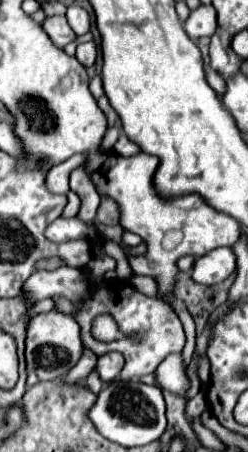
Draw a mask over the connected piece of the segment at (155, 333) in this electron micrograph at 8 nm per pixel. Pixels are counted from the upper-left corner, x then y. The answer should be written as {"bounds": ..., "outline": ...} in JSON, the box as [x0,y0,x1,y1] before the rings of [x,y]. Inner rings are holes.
{"bounds":[53,281,185,379],"outline":[[[109,281],[107,289],[103,289],[103,291],[91,289],[91,291],[87,291],[87,295],[83,297],[83,301],[79,305],[73,305],[63,297],[53,297],[53,299],[57,301],[59,311],[75,315],[75,319],[81,325],[83,345],[89,347],[97,357],[101,357],[109,351],[119,351],[125,357],[125,367],[121,371],[121,379],[133,379],[133,377],[143,377],[143,375],[153,373],[167,355],[181,351],[183,345],[185,345],[183,325],[181,325],[179,317],[171,311],[171,307],[161,303],[159,299],[151,299],[151,297],[139,293],[127,281]],[[103,313],[109,313],[115,319],[121,333],[125,333],[125,335],[141,333],[143,335],[141,341],[139,343],[131,343],[129,339],[119,339],[119,341],[111,341],[111,343],[97,341],[91,333],[91,327],[93,327],[93,319],[97,315],[103,315]]]}

